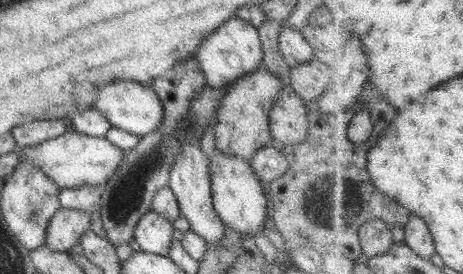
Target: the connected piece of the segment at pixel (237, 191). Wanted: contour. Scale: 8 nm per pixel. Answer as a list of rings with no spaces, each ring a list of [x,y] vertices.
[[[217,147],[209,155],[209,182],[211,182],[211,199],[213,210],[224,225],[241,235],[259,235],[264,229],[268,217],[268,201],[265,197],[265,185],[251,169],[249,160],[241,157],[227,157]]]

